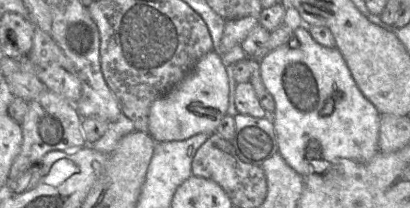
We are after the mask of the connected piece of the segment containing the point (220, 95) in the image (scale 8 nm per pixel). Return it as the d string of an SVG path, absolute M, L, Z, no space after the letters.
M214 51L205 54L192 71L168 93L156 99L149 112L149 134L156 142L183 141L200 133L215 133L229 106L229 80L220 56Z

